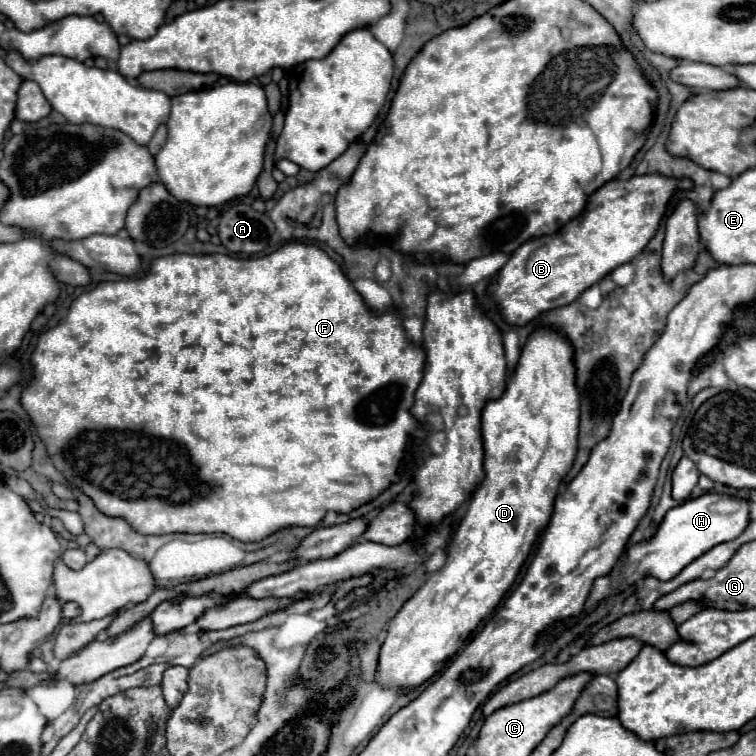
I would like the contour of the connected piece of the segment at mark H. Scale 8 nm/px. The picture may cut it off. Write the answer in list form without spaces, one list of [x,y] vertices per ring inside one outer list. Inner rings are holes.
[[[706,493],[698,499],[690,499],[674,509],[670,509],[660,523],[656,535],[650,541],[642,541],[638,545],[632,545],[626,553],[626,563],[616,565],[610,575],[596,579],[590,599],[586,603],[586,611],[594,609],[594,605],[628,585],[636,583],[644,575],[654,575],[656,579],[668,581],[674,575],[678,575],[688,563],[704,555],[714,545],[720,545],[724,541],[732,541],[738,537],[750,523],[750,507],[746,499],[730,497],[730,495],[718,495],[718,493]]]

